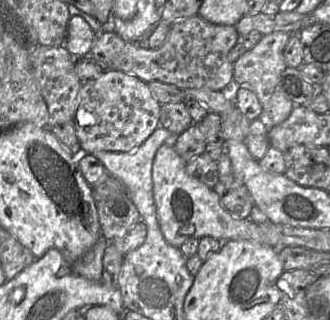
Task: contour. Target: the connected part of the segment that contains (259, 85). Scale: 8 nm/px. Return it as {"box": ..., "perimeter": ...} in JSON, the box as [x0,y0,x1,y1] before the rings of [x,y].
{"box":[233,32,292,129],"perimeter":[[[273,32],[263,35],[262,39],[252,49],[247,50],[233,64],[233,79],[243,87],[252,89],[262,106],[262,113],[258,117],[266,126],[271,129],[270,99],[280,80],[282,72],[287,65],[284,58],[284,49],[292,34],[287,32]]]}

